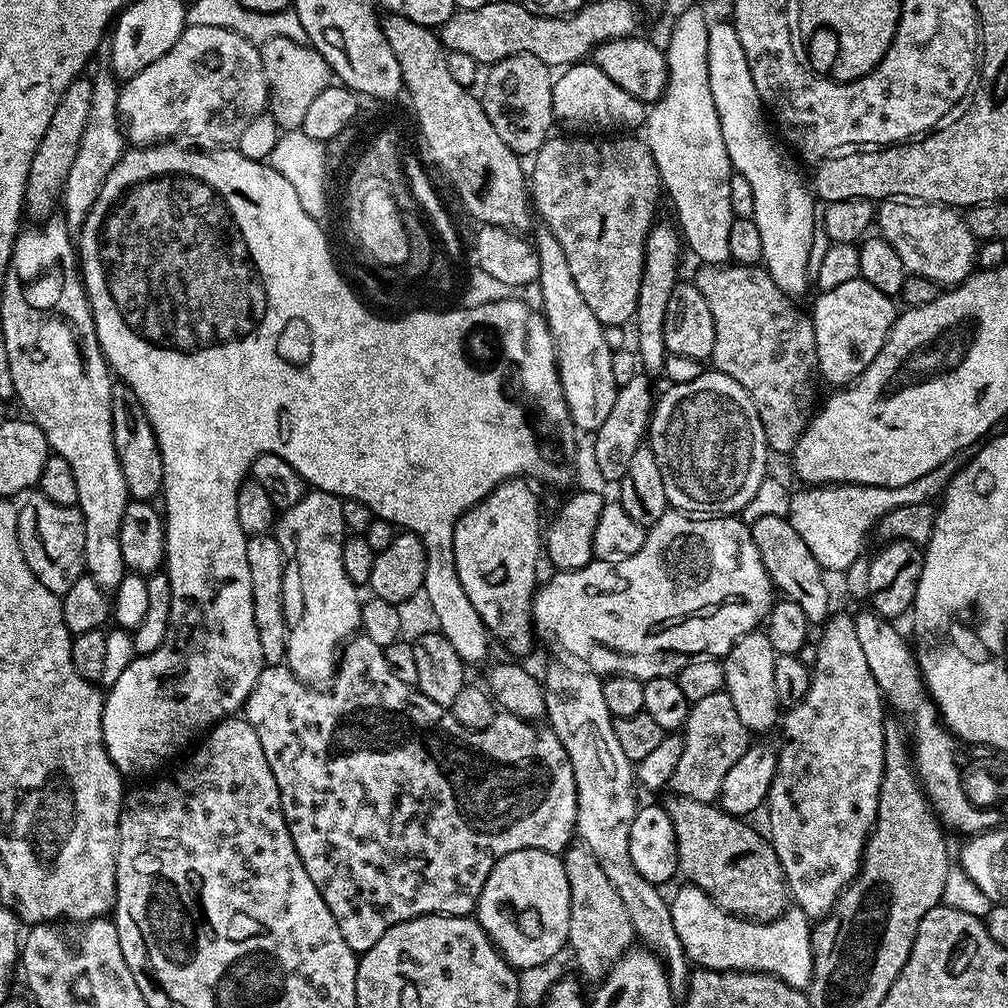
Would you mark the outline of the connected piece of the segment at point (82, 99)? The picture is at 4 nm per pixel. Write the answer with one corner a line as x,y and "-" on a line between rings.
78,78
66,86
66,94
54,106
54,115
50,117
50,126
46,126
46,134
42,134
42,142
38,142
38,150
30,162
30,170
26,174
24,187
24,209
27,216
40,222
53,215
53,208
64,191
66,174
70,174
70,166
78,155
78,146
82,146
82,134
86,131
86,122
90,119
90,102
94,102
94,86
92,80

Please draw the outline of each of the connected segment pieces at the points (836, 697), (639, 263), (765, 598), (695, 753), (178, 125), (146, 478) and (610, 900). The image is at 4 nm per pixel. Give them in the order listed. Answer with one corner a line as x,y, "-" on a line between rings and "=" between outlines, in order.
833,611
828,619
824,621
819,629
820,640
816,644
818,658
815,664
811,665
812,681
810,690
801,704
787,709
782,716
782,728
784,724
784,745
779,745
776,757
776,773
772,779
772,785
768,791
766,801
766,812
768,808
768,832
767,839
771,840
778,858
782,862
782,870
786,874
786,882
791,899
795,907
801,908
808,916
809,921
819,922
831,912
841,892
851,884
858,873
860,873
860,861
864,858
864,848
868,845
868,836
872,827
876,825
878,814
878,794
882,790
882,774
884,773
884,708
886,701
880,691
874,674
870,674
870,665
866,663
866,654
862,651
862,645
858,642
858,630
856,621
851,615
844,612
=
563,134
564,136
553,135
544,145
531,157
530,163
530,202
534,207
537,217
542,219
543,227
558,238
558,246
562,246
562,254
566,254
566,263
570,266
570,274
574,277
574,286
578,286
578,291
582,293
582,299
586,306
590,306
590,311
594,313
594,318
605,326
611,324
624,324
633,319
636,315
636,303
638,302
638,290
642,284
642,270
644,269
644,247
648,241
648,232
652,229
656,216
656,203
662,200
662,185
658,166
650,154
647,143
643,139
635,140
632,134
612,134
607,138
589,138
584,134
=
669,510
658,518
647,529
648,537
642,542
642,550
634,554
634,558
625,558
622,562
602,562
593,559
586,566
575,568
572,572
557,571
548,581
537,587
532,598
532,623
537,637
544,640
556,640
556,644
564,652
573,656
573,661
579,662
587,671
610,676
636,676
639,680
653,680
655,676
675,677
680,669
688,665
693,658
723,658
728,655
732,645
738,638
747,636
759,629
765,623
768,612
774,603
772,579
766,574
766,566
758,554
758,546
754,546
752,529
747,523
732,514
712,514
701,518
679,510
=
721,690
695,701
689,707
682,735
684,753
682,758
678,758
678,766
674,766
671,791
677,796
698,798
698,802
711,804
719,797
722,778
726,778
730,766
734,766
734,762
738,762
738,758
742,758
750,746
748,727
742,718
738,718
738,710
734,710
734,702
728,697
727,691
=
192,26
185,27
184,33
178,38
178,42
174,42
174,46
170,46
170,50
166,50
166,54
162,54
162,58
158,58
158,62
150,62
150,66
146,66
146,70
142,70
142,74
134,74
134,78
123,81
120,89
120,110
123,127
126,129
126,140
132,146
147,146
157,142
172,142
177,138
184,138
180,136
193,136
196,140
205,140
205,145
208,146
232,146
239,141
242,130
246,130
246,126
250,126
250,122
254,122
254,118
258,118
267,109
268,106
268,83
266,82
266,74
262,70
262,58
260,57
260,50
257,45
252,44
246,38
239,36
239,34
231,32
228,29
218,29
217,26
=
113,383
110,394
110,414
114,450
122,466
122,478
126,478
129,497
133,500
155,501
164,487
162,454
158,450
158,438
150,426
150,418
146,418
146,410
142,410
142,402
138,402
138,394
134,394
134,390
128,384
=
576,842
563,853
564,869
566,870
566,882
570,882
570,926
568,927
567,947
572,948
572,956
580,967
580,972
588,980
599,982
607,976
610,969
619,962
621,956
633,947
634,933
630,914
626,914
626,906
622,898
610,886
610,878
602,871
602,866
594,858
590,849
584,847
583,843

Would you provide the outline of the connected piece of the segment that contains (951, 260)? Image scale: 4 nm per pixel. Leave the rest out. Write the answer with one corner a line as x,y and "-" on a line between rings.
904,198
879,201
874,220
879,235
898,252
905,269
913,276
930,278
941,286
961,284
977,267
978,241
970,234
968,221
957,209
939,202
909,202

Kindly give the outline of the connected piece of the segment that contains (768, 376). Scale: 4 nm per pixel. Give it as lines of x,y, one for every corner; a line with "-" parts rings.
729,262
701,263
699,267
694,283
702,290
702,298
706,298
714,318
711,367
734,378
750,394
769,449
773,453
791,453
817,403
816,388
812,385
812,379
818,376
818,365
811,315
803,316
792,305
793,297
776,285
763,266

